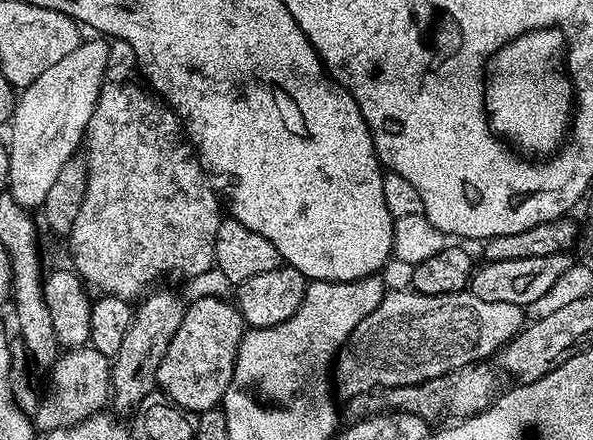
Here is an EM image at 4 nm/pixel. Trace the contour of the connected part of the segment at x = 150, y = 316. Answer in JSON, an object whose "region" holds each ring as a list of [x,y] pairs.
{"region":[[[158,290],[148,293],[134,307],[131,326],[125,332],[125,340],[121,342],[121,348],[114,354],[113,361],[110,363],[113,406],[115,402],[119,410],[134,411],[144,399],[154,395],[151,393],[156,393],[157,368],[161,368],[161,360],[173,336],[183,323],[184,299],[171,290]]]}

